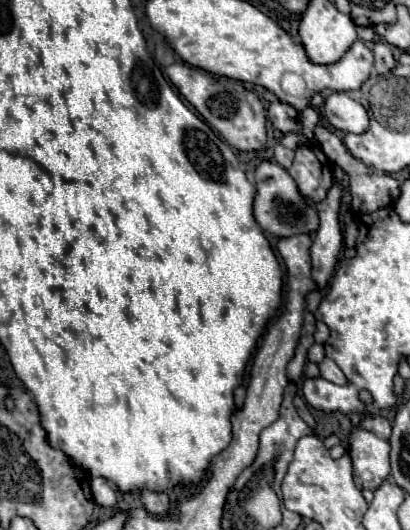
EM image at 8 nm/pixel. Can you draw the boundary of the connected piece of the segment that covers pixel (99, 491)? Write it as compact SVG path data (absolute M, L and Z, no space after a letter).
M101 477L93 479L93 481L91 481L91 491L93 491L93 499L95 499L97 505L109 507L109 509L113 509L113 511L119 511L119 509L117 509L117 501L115 501L115 491L113 491L113 487L109 485L109 481L105 481L105 479L101 479Z

